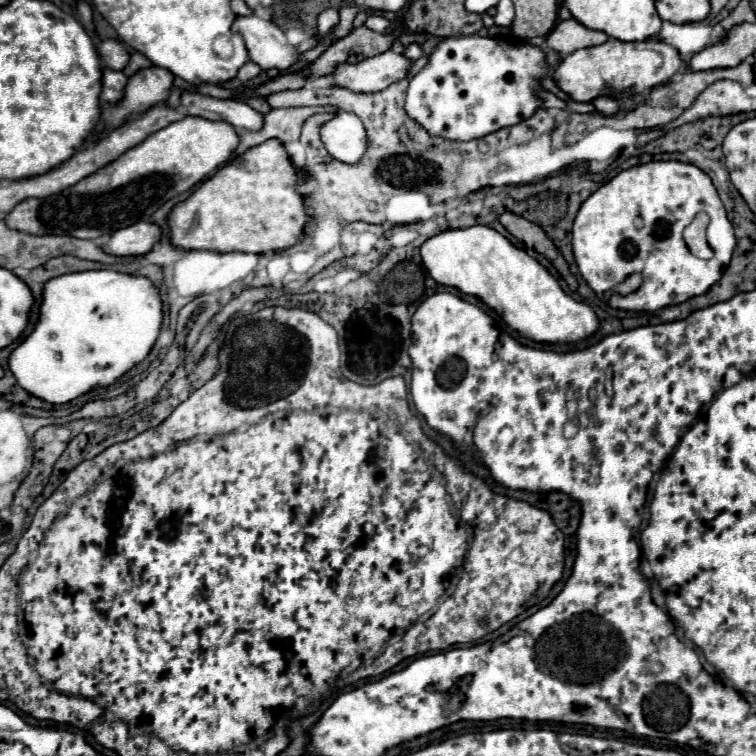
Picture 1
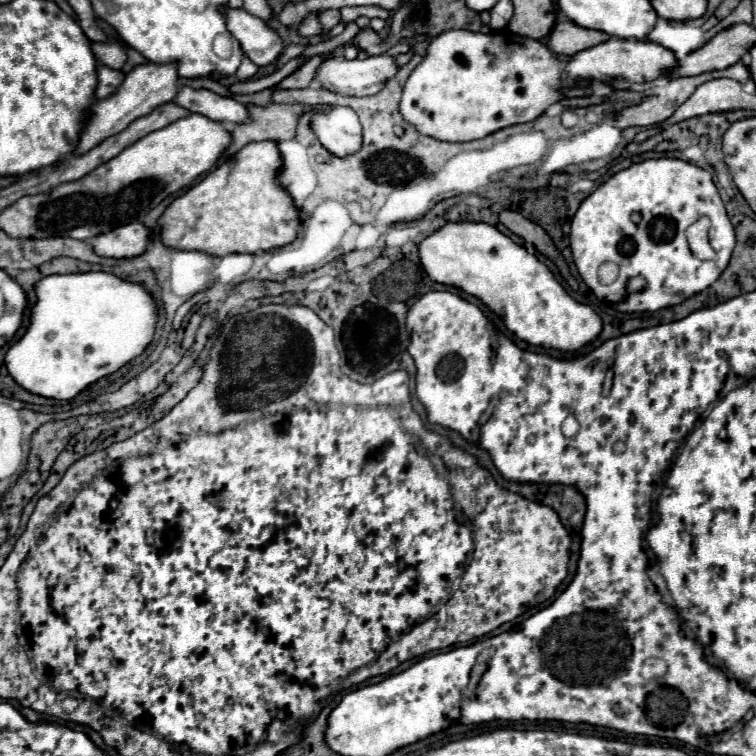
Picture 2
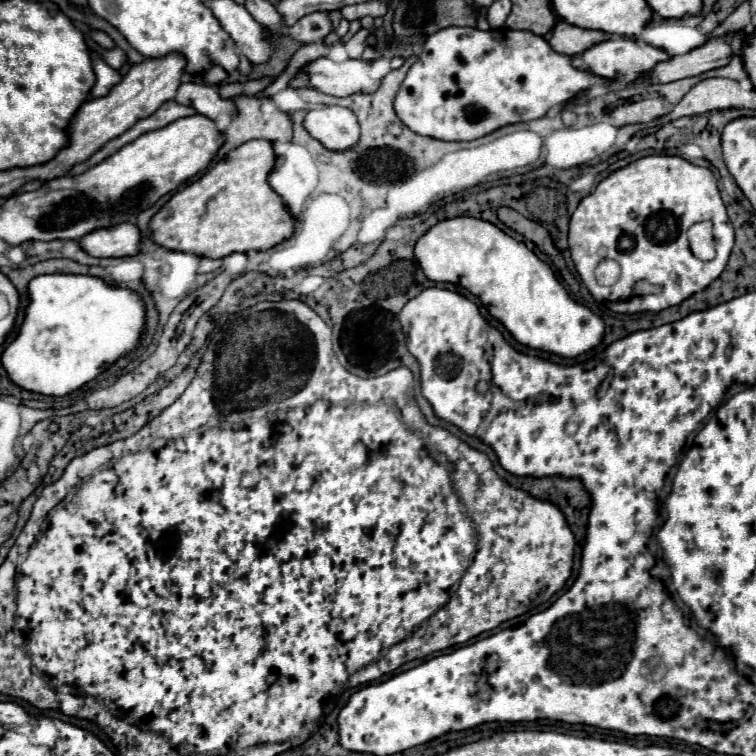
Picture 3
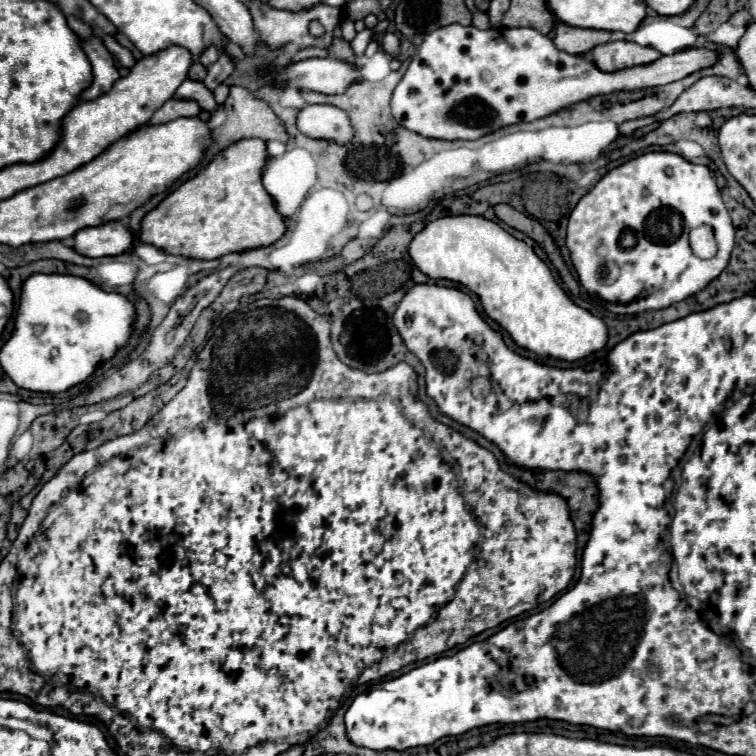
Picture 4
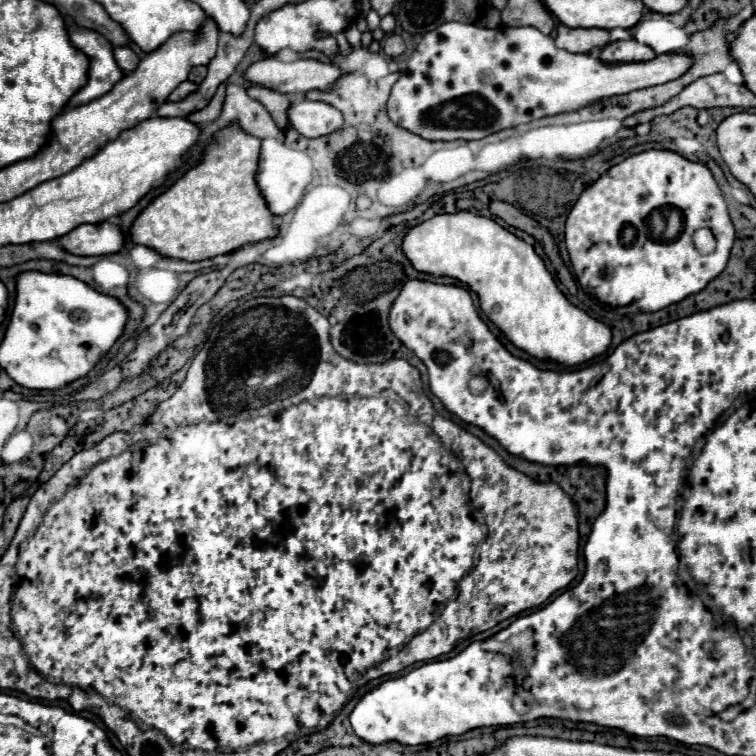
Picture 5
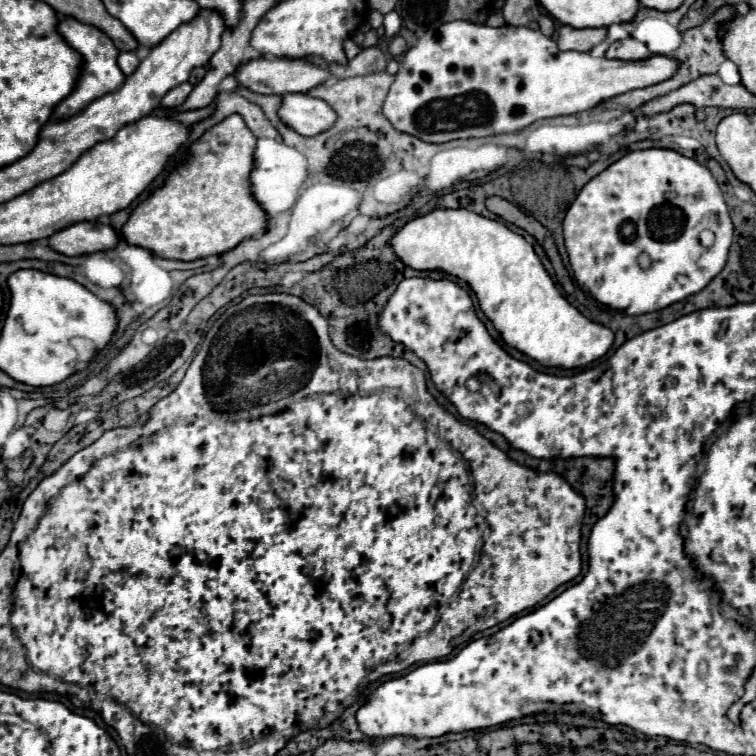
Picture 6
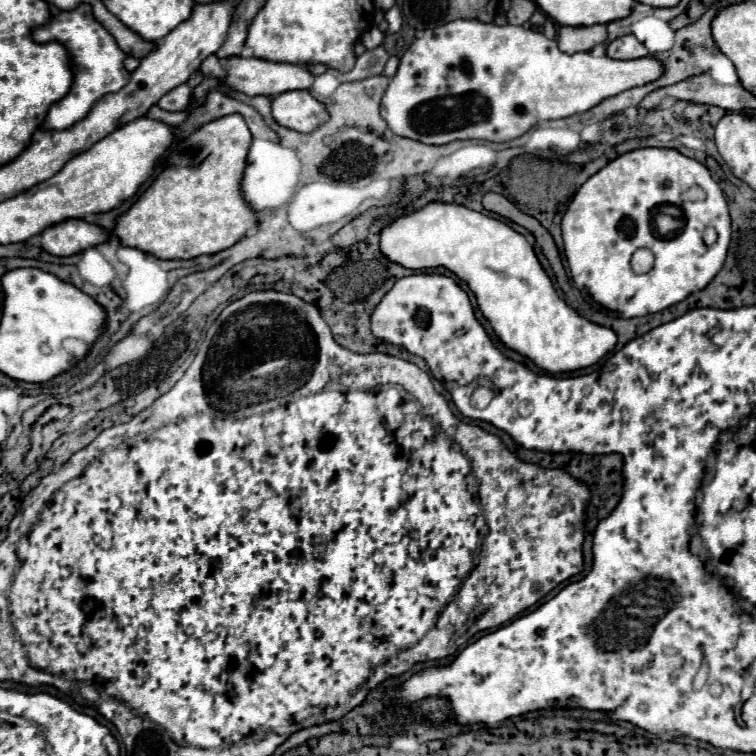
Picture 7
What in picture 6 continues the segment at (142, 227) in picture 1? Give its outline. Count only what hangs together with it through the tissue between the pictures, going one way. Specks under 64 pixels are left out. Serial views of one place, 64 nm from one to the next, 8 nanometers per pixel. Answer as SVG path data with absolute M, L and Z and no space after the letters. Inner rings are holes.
M80 222L56 232L48 238L52 250L64 256L86 256L92 252L112 250L118 242L116 232L108 224L100 222Z

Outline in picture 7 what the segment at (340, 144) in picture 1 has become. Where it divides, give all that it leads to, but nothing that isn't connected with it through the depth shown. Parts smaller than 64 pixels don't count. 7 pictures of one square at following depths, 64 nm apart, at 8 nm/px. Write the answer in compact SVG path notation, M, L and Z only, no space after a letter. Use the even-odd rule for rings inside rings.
M288 90L272 96L272 118L290 130L312 132L328 120L324 104L320 104L308 90Z

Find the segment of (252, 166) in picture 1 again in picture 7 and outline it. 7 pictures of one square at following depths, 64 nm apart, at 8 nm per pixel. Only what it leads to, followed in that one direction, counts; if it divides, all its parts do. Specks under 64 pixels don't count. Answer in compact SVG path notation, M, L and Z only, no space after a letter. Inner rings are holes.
M236 114L212 120L212 124L196 128L190 136L178 138L170 148L166 168L158 174L150 188L140 194L140 198L116 218L114 234L120 238L120 244L138 248L162 260L188 260L202 254L216 254L234 246L250 228L256 226L254 210L240 196L240 178L246 168L246 154L250 144L252 134L248 132L244 118Z

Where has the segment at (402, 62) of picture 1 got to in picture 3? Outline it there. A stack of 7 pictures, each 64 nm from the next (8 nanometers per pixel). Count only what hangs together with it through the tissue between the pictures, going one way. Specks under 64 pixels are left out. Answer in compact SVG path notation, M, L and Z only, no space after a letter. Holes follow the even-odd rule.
M318 58L300 68L308 74L308 86L330 96L350 96L354 92L374 92L378 82L368 76L370 62L346 60L332 62L330 58Z

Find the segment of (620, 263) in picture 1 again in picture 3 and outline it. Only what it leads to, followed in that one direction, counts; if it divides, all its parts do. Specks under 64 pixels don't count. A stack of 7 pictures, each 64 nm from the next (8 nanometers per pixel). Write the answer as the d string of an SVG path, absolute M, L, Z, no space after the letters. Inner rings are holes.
M666 154L644 156L604 178L592 194L582 198L570 218L568 232L572 262L584 286L596 300L630 300L638 280L646 280L660 288L658 294L642 296L642 312L658 312L676 306L692 294L704 290L726 268L732 246L734 228L720 198L714 174L708 168L694 166L680 156ZM702 220L712 222L716 248L716 258L712 262L696 260L684 236L692 224ZM602 258L612 258L622 268L620 280L610 288L604 288L594 280L594 268Z

